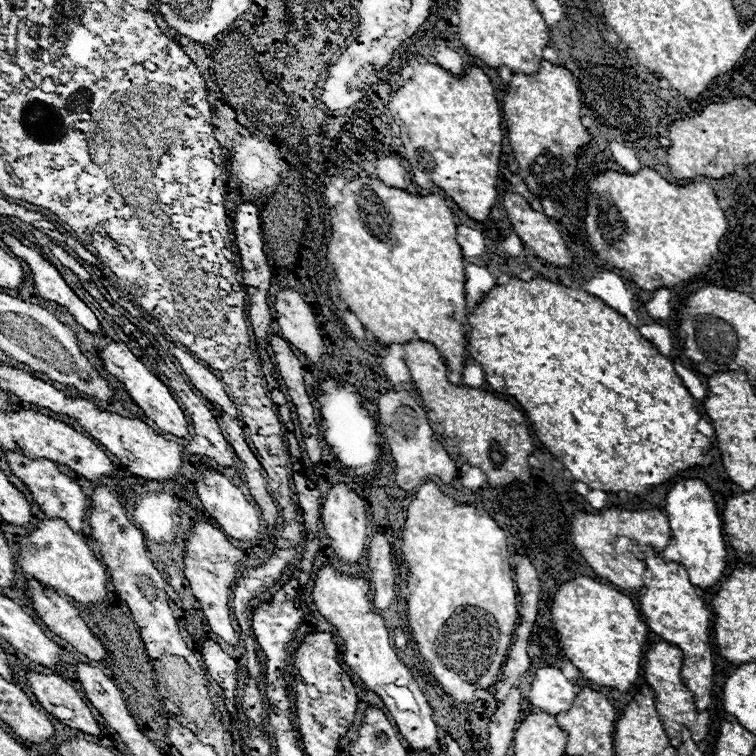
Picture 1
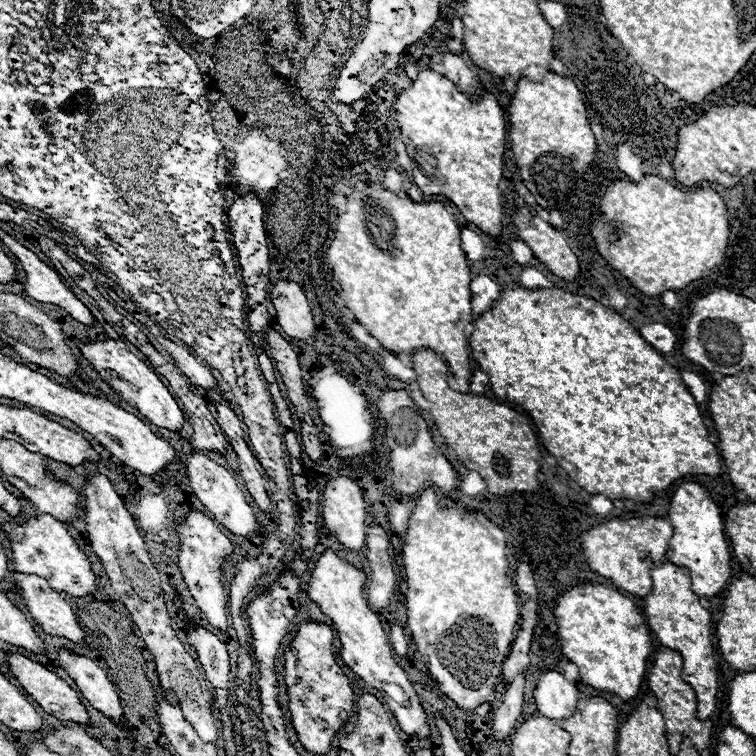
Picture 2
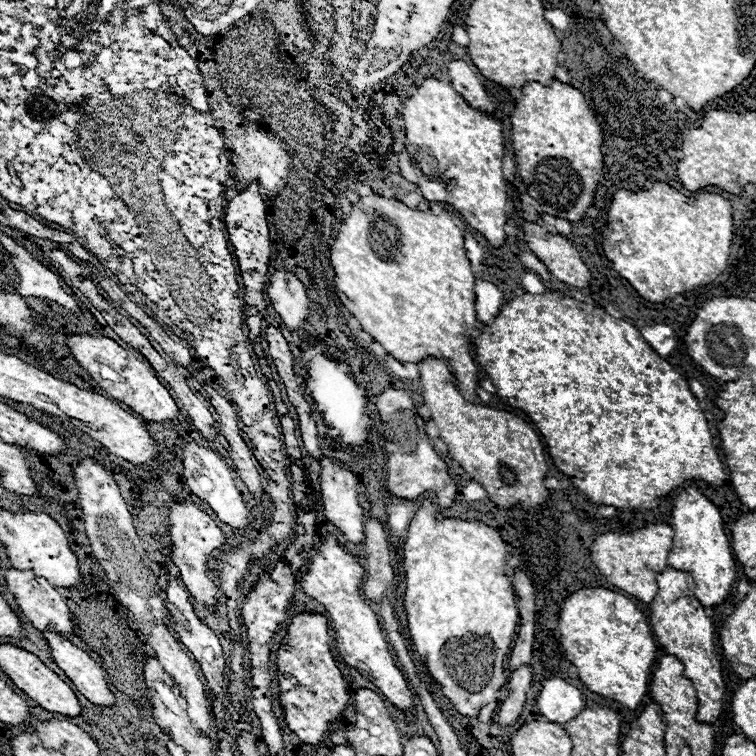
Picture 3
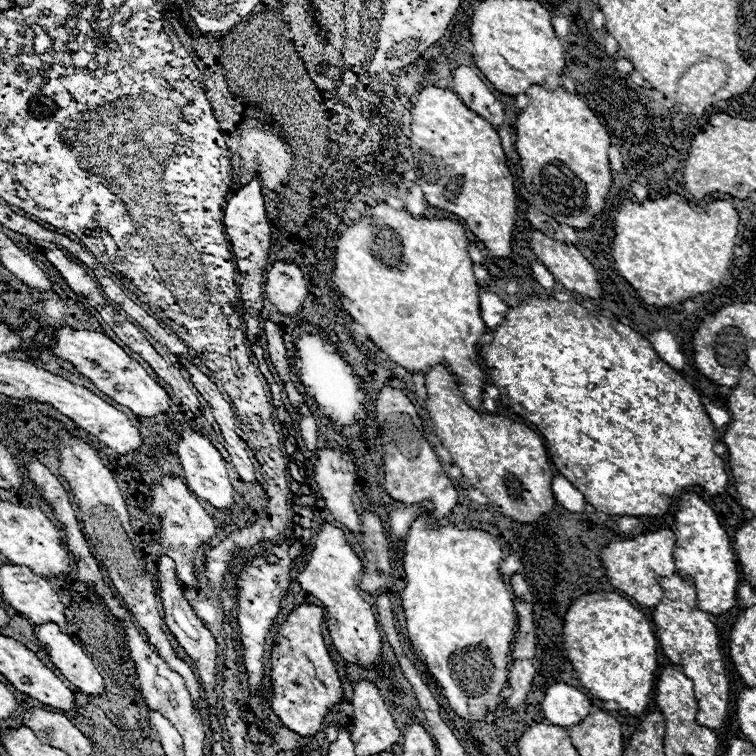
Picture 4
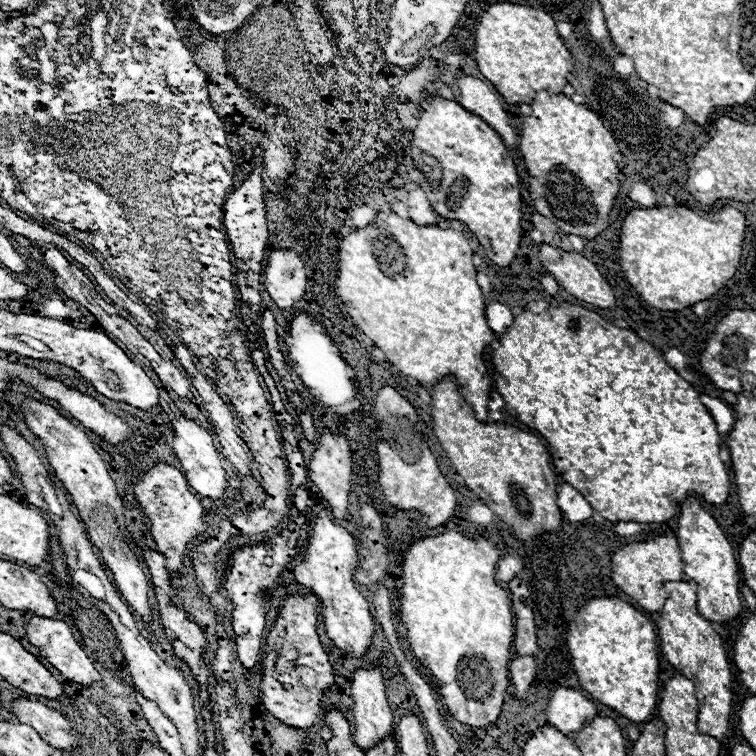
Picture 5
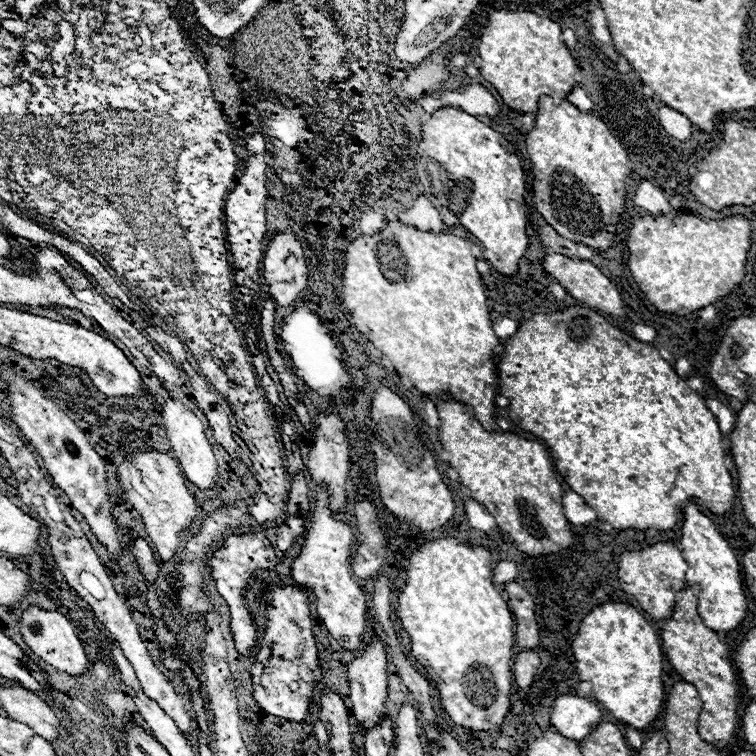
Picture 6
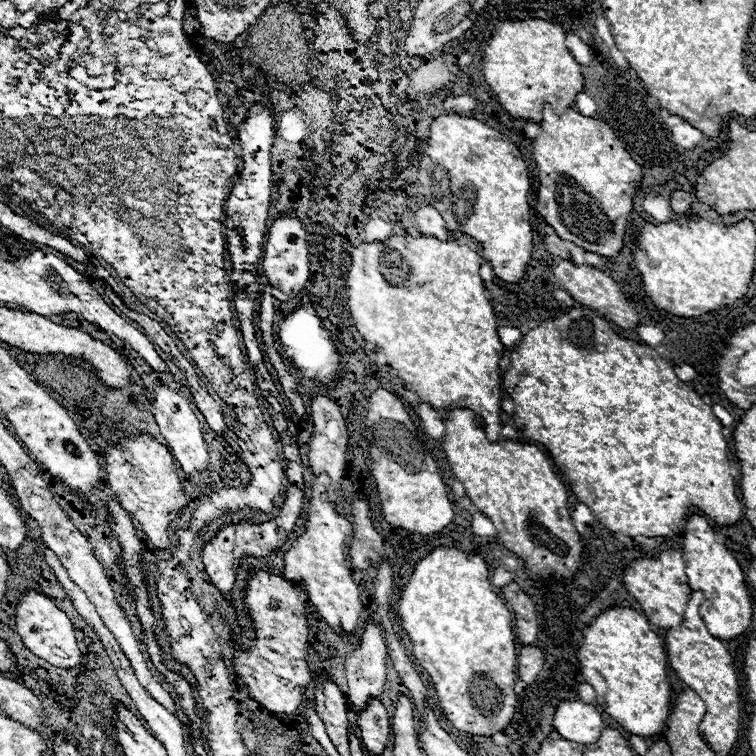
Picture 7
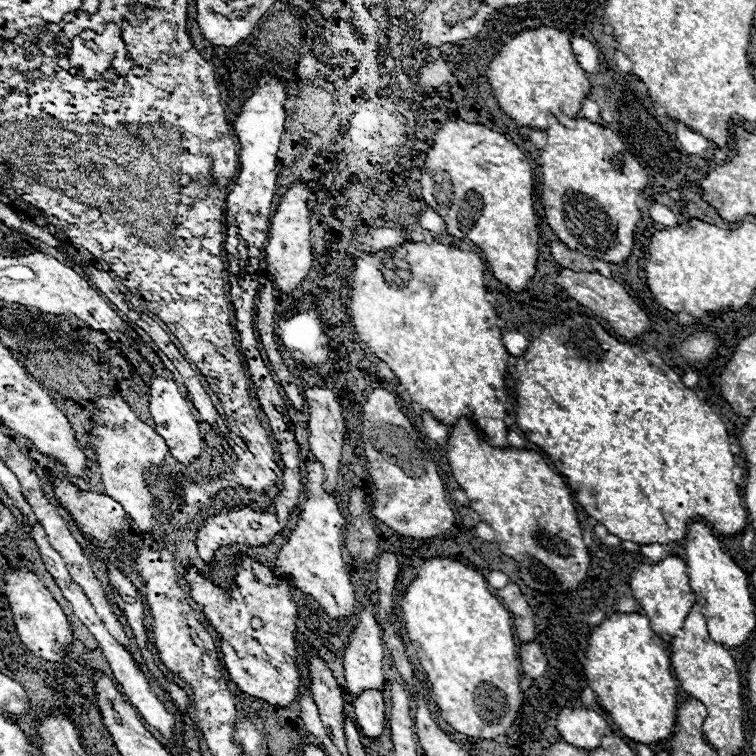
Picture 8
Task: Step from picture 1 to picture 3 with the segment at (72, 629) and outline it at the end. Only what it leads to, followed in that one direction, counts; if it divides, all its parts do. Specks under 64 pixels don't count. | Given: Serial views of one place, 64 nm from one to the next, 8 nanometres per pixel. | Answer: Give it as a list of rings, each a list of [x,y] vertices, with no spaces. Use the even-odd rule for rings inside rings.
[[[8,568],[4,572],[4,580],[6,580],[6,590],[14,596],[18,608],[30,620],[30,624],[34,624],[36,630],[42,630],[42,632],[54,630],[54,632],[60,632],[60,634],[72,634],[70,610],[62,602],[60,594],[48,584],[48,580],[36,578],[30,570],[16,570],[16,568]]]

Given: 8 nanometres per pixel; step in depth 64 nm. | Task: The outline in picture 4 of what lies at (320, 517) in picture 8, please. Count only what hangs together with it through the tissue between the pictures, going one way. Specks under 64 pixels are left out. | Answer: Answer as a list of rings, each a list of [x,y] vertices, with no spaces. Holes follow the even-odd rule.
[[[324,520],[316,528],[310,560],[300,568],[296,580],[300,582],[300,586],[306,592],[316,596],[322,602],[324,610],[328,612],[328,616],[326,616],[328,632],[330,632],[330,638],[336,646],[336,650],[340,652],[340,656],[346,658],[348,662],[356,662],[366,668],[374,668],[374,666],[380,666],[378,656],[380,656],[382,642],[380,642],[376,616],[374,616],[370,604],[360,596],[358,578],[356,578],[360,574],[362,574],[362,562],[356,556],[356,552],[352,550],[352,546],[348,544],[344,530],[332,526],[330,522]]]

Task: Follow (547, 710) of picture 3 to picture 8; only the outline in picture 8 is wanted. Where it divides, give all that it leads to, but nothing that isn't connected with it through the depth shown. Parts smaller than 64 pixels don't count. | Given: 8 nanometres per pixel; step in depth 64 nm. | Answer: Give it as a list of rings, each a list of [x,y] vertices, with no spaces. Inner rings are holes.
[[[564,708],[556,720],[556,728],[564,742],[586,752],[600,746],[602,736],[612,732],[606,720],[588,708]]]

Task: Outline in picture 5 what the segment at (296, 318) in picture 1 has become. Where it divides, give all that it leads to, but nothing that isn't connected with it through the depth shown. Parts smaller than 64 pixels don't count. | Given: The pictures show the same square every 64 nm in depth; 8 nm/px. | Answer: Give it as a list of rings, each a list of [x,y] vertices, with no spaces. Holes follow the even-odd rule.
[[[274,248],[270,252],[264,272],[264,286],[278,308],[294,308],[306,292],[306,282],[308,278],[304,262],[294,248]]]

